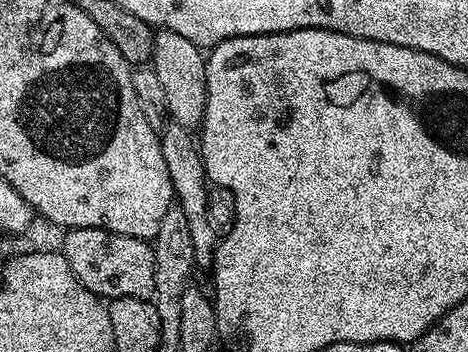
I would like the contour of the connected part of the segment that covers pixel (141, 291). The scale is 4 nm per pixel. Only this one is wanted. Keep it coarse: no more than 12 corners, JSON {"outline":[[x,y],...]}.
{"outline":[[104,228],[61,245],[93,295],[151,300],[155,250]]}

